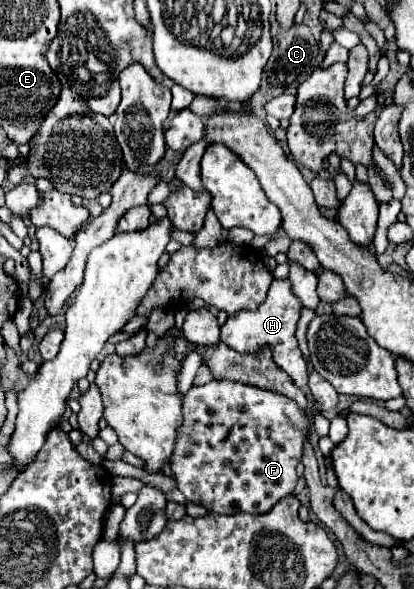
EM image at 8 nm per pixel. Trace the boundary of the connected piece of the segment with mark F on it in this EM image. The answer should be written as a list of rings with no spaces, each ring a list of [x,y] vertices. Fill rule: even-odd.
[[[221,379],[221,381],[211,381],[207,385],[201,385],[201,387],[191,387],[189,393],[183,397],[183,425],[179,425],[179,433],[177,433],[177,439],[175,439],[175,453],[171,455],[171,471],[173,471],[173,477],[177,481],[177,487],[179,491],[189,499],[189,501],[195,501],[195,503],[201,503],[203,507],[207,507],[207,511],[213,511],[213,513],[221,513],[221,515],[233,515],[233,513],[265,513],[267,509],[271,509],[279,499],[283,499],[285,495],[291,495],[293,489],[295,489],[295,483],[297,483],[297,473],[295,473],[295,467],[297,463],[301,461],[303,457],[303,445],[305,441],[309,439],[311,435],[311,425],[309,425],[309,417],[307,417],[307,411],[303,411],[295,401],[291,401],[287,395],[283,393],[271,393],[267,389],[259,389],[255,385],[247,385],[247,383],[241,383],[241,381],[227,381],[227,379]]]

